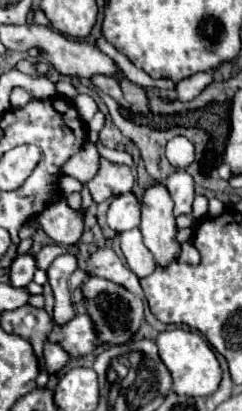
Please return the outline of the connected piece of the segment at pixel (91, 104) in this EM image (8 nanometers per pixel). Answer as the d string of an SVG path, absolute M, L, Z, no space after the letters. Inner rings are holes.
M78 95L78 97L74 99L74 105L76 105L80 117L82 117L86 123L88 123L88 121L92 119L92 115L98 111L98 105L96 105L96 101L94 101L90 95Z

